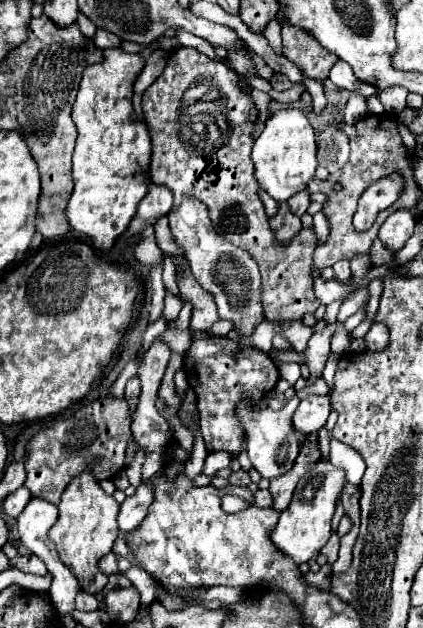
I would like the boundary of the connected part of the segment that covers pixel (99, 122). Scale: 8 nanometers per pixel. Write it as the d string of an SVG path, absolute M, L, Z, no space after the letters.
M115 48L115 50L105 50L105 60L101 64L93 64L93 66L87 66L85 72L83 72L83 78L81 78L81 84L79 84L79 92L77 92L77 98L75 98L75 104L73 104L73 122L77 126L77 144L75 144L75 152L73 152L73 192L71 192L71 198L67 202L67 208L65 208L65 216L67 216L67 222L71 226L71 230L75 232L83 232L87 234L93 242L95 242L95 248L99 250L111 250L117 236L121 236L129 222L133 220L135 212L137 212L137 204L139 200L147 194L147 182L149 182L149 160L151 160L151 136L149 136L149 130L145 128L143 122L139 122L137 114L133 112L133 106L131 106L131 96L133 96L133 82L137 80L139 72L143 70L145 62L139 58L139 54L127 54L123 52L121 48Z

